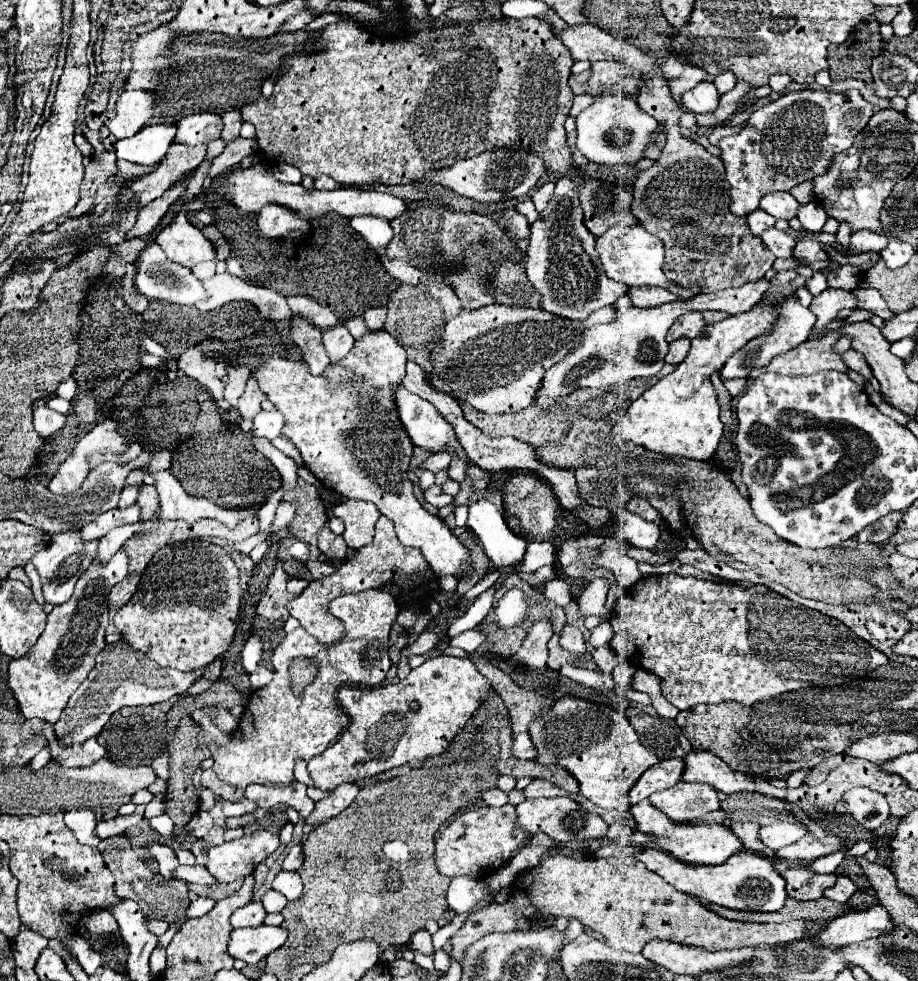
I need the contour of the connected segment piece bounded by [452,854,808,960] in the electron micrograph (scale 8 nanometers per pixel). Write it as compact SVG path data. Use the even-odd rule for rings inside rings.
M554 854L546 856L538 868L532 868L516 878L506 904L490 904L476 914L470 914L464 926L452 936L452 956L462 960L464 950L484 934L512 932L518 918L536 920L546 914L566 918L572 916L584 924L584 933L604 942L606 940L614 950L630 954L641 954L642 946L652 938L700 946L706 950L732 950L740 946L792 942L804 938L808 932L808 920L804 918L780 924L752 924L720 918L718 914L706 910L696 898L674 890L634 856L586 856L582 860L574 860L564 854Z

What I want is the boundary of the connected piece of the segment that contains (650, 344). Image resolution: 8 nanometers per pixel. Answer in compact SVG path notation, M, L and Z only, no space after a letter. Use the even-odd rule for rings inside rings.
M698 294L692 300L686 302L670 302L662 304L656 308L628 308L628 310L618 310L612 322L592 326L584 330L584 340L574 352L568 352L564 360L554 364L538 390L538 406L548 408L552 406L560 396L566 396L578 388L584 386L612 386L612 384L624 384L632 378L646 378L646 376L656 376L662 366L664 366L664 356L668 352L668 342L666 334L672 326L672 322L690 310L706 310L712 308L714 300L708 300L710 294Z

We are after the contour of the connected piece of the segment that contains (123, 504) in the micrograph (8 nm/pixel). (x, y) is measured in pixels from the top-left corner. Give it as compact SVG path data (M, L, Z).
M138 484L136 486L130 486L130 488L124 488L122 494L120 494L118 508L128 508L128 504L132 504L136 500L136 494L138 494Z

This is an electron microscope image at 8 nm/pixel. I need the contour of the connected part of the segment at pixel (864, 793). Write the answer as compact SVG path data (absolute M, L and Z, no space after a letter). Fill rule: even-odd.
M854 788L844 798L848 812L866 830L880 828L880 824L890 816L890 808L884 794L874 792L870 788Z

